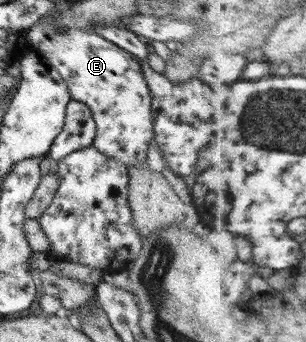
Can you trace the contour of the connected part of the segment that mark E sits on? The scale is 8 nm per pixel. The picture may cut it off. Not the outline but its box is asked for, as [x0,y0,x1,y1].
[25,19,154,169]

